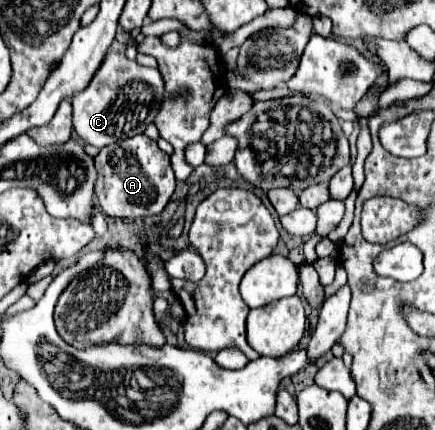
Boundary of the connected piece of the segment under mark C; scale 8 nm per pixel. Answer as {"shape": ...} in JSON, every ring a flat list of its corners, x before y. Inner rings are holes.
{"shape":[[108,52,88,88,72,98,74,130,86,144,104,148,118,140,142,134,154,122,164,94,164,82,156,68,146,68,124,54]]}

